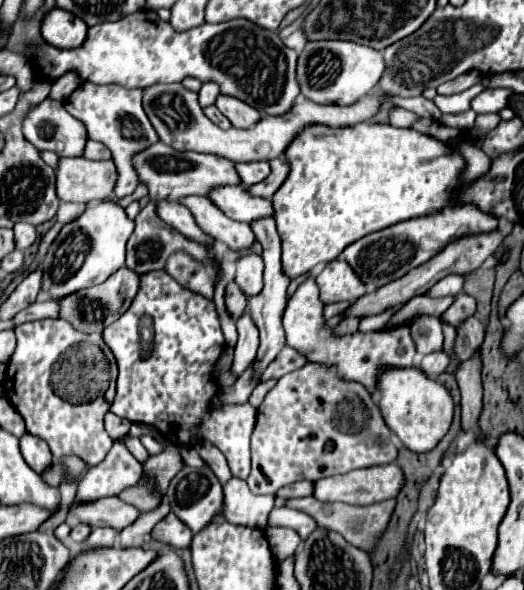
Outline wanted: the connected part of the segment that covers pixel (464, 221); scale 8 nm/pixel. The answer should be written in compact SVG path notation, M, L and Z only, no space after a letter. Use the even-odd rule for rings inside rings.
M464 205L458 209L448 209L444 213L426 215L426 217L418 217L412 221L410 219L400 221L392 227L370 233L364 239L348 245L342 257L348 261L352 271L356 271L360 281L366 285L366 291L376 291L382 285L404 277L410 269L420 267L422 263L430 261L436 253L440 253L440 249L444 249L444 245L448 245L456 239L462 239L462 237L490 233L496 227L498 227L496 217L492 217L492 215L488 217L486 213L482 213L480 209L476 209L472 205Z

